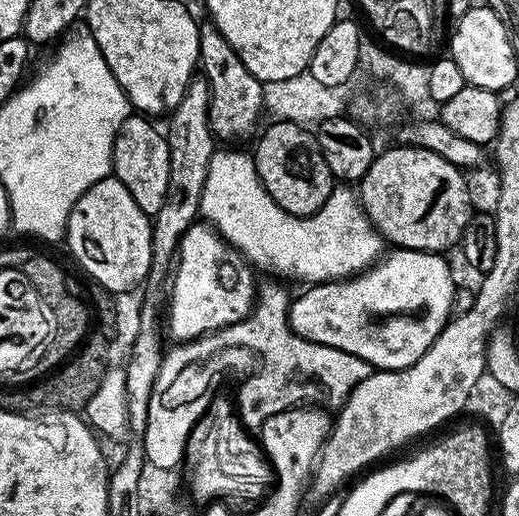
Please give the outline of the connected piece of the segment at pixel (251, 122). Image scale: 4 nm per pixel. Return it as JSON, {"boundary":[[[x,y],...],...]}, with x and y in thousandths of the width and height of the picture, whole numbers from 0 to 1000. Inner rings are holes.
{"boundary":[[[405,39],[393,41],[383,54],[383,128],[407,180],[403,221],[408,260],[430,279],[468,279],[461,275],[474,267],[489,269],[501,250],[499,227],[511,221],[507,161],[495,155],[495,147],[487,147],[487,140],[480,140],[480,132],[472,132],[449,85],[426,70]]]}

